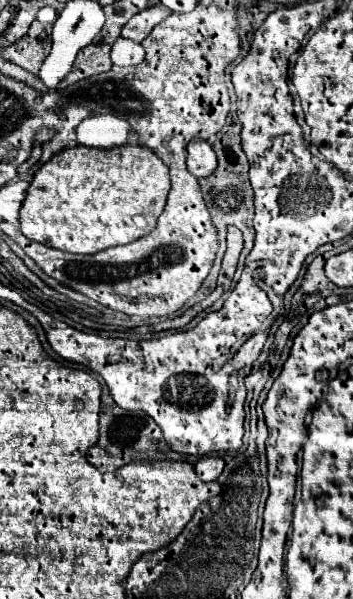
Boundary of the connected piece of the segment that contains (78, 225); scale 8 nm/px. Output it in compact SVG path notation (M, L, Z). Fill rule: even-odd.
M67 147L37 169L19 211L21 233L61 251L91 255L147 235L157 225L167 193L169 167L147 147ZM135 217L143 217L145 227L139 227Z

